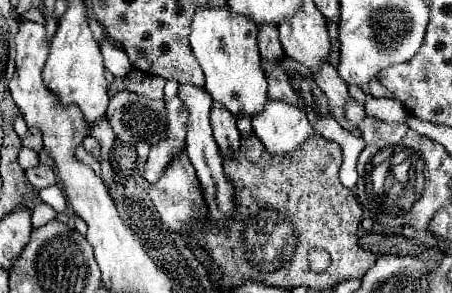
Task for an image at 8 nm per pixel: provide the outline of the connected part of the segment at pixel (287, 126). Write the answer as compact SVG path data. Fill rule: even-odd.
M267 100L263 110L253 116L253 132L273 154L293 152L315 134L307 114L283 100Z

